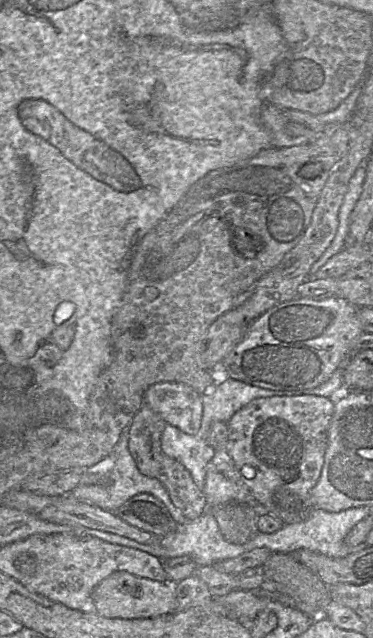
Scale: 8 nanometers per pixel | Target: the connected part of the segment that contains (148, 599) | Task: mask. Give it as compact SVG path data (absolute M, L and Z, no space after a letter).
M126 571L112 573L92 591L96 613L105 618L155 618L176 612L175 586L169 581L159 582Z

